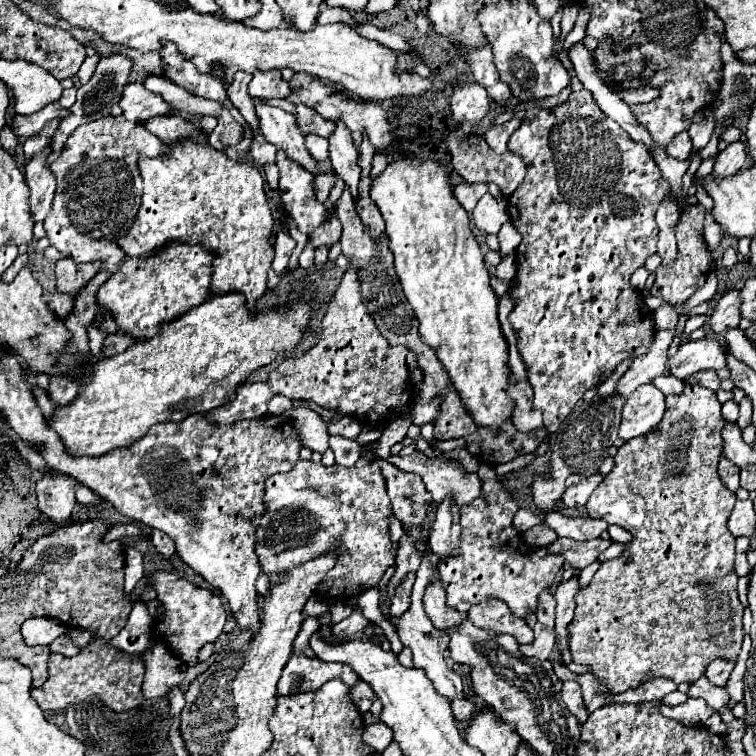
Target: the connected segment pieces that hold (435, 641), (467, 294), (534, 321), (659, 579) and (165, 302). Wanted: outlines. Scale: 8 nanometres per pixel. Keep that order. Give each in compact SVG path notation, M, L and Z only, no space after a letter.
M430 553L430 555L426 555L426 559L422 561L420 569L416 571L416 583L414 583L414 589L412 589L412 605L410 605L410 609L402 615L402 619L396 619L396 621L394 621L394 625L396 625L396 633L400 635L402 645L406 645L406 647L410 647L410 649L412 649L414 667L424 669L424 671L426 671L426 675L430 677L430 681L434 683L434 687L444 689L444 691L442 691L442 695L446 695L446 697L452 701L454 717L456 717L458 721L472 721L472 719L474 719L480 711L490 709L490 707L488 707L488 705L478 707L472 699L468 699L468 697L464 695L460 675L456 675L452 669L448 669L448 665L446 665L446 661L444 661L444 651L448 649L450 637L446 637L446 633L438 631L438 629L430 623L430 619L428 619L426 611L424 611L424 605L422 605L422 597L424 597L426 585L430 583L430 567L436 567L436 563L438 563L438 557L434 557L432 553Z
M398 157L372 183L370 197L386 221L396 273L406 299L420 321L422 341L426 341L428 347L436 351L474 423L492 431L500 431L500 425L512 419L514 401L508 395L512 385L512 369L508 363L508 343L498 321L498 295L490 287L490 273L484 267L480 247L470 231L468 213L456 201L444 167L432 159L408 161Z
M578 79L572 81L572 95L566 103L552 107L552 109L528 109L522 119L520 129L516 129L512 133L512 137L508 141L508 149L514 155L522 157L522 161L526 163L526 171L528 171L526 179L508 197L510 221L522 235L522 243L516 249L518 269L516 269L516 277L512 279L512 287L508 291L508 295L514 301L514 309L510 311L508 321L516 333L516 347L528 367L528 381L534 389L534 409L540 409L544 413L546 431L556 433L558 427L562 425L562 421L568 417L568 413L574 409L574 405L582 399L582 395L588 389L598 387L602 383L602 379L608 379L622 361L634 359L634 357L646 353L650 349L650 345L654 343L654 315L646 307L644 297L636 289L632 289L630 277L654 253L654 247L658 241L656 239L658 227L656 227L654 215L656 215L656 209L658 209L662 197L670 191L670 185L666 179L662 179L660 169L654 163L654 159L650 159L648 147L644 143L632 141L630 135L626 135L626 131L622 131L622 127L616 121L602 115L602 111L594 103L594 97L590 95L590 91L586 91L582 87L582 83Z
M684 385L680 395L666 397L666 413L650 435L634 437L618 449L614 469L586 503L592 519L620 525L634 537L620 557L604 561L590 585L576 593L576 611L570 623L574 663L590 665L594 675L602 679L606 693L624 693L658 677L694 683L714 659L738 661L744 637L744 605L736 593L734 537L726 529L736 495L726 489L718 475L724 423L714 391Z
M170 243L146 259L126 259L122 271L112 275L96 295L100 313L110 313L118 329L134 339L150 339L160 323L172 321L188 309L204 303L210 295L214 255L196 243Z

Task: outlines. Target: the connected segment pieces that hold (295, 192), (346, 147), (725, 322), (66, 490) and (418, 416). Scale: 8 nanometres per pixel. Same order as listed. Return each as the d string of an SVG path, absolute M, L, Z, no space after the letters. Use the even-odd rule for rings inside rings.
M278 151L276 155L276 165L280 169L280 195L286 213L290 219L296 223L300 233L312 235L314 229L324 225L332 213L324 207L322 201L316 201L314 195L314 175L306 173L302 167L290 163L286 159L284 151Z
M336 123L334 135L330 141L330 161L334 171L340 179L344 179L346 187L350 189L352 197L358 195L358 181L360 181L360 167L358 167L358 151L352 145L352 135L342 127L342 123Z
M738 287L728 289L720 297L718 305L712 311L712 317L710 317L712 329L722 335L722 331L726 331L728 327L738 327L738 323L740 323L740 305L742 305L740 289Z
M62 473L46 475L36 483L36 495L38 495L38 509L44 517L48 517L52 523L68 521L76 505L72 477Z
M434 397L430 403L416 403L414 405L414 415L412 415L412 419L414 419L414 423L416 425L424 425L424 423L432 423L436 417L438 417L438 405L440 405L440 397Z

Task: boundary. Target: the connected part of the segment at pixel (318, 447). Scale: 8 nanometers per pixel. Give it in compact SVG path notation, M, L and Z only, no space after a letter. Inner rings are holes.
M298 407L292 411L290 417L292 417L294 429L296 429L304 447L318 451L318 453L324 453L328 449L328 437L330 435L326 431L322 417L316 411L306 409L306 407Z

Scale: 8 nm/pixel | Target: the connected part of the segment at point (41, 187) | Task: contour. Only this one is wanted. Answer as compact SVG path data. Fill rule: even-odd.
M46 147L42 153L34 155L32 161L24 167L26 185L30 187L28 205L30 205L30 215L34 221L44 221L52 209L56 179L52 175L52 171L44 167L44 159L48 153L50 153L50 147Z

